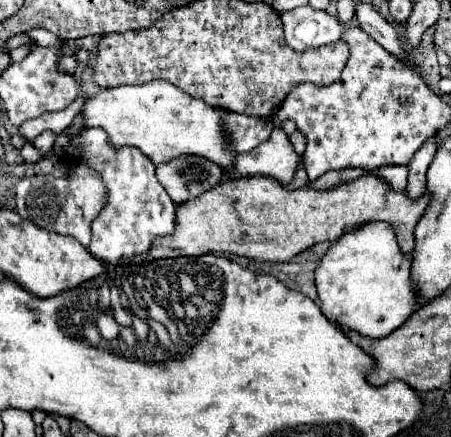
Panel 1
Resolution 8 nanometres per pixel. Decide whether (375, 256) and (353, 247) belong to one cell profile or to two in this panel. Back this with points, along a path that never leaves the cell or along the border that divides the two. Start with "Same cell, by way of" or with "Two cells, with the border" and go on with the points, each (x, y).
Same cell, by way of (366, 246)

